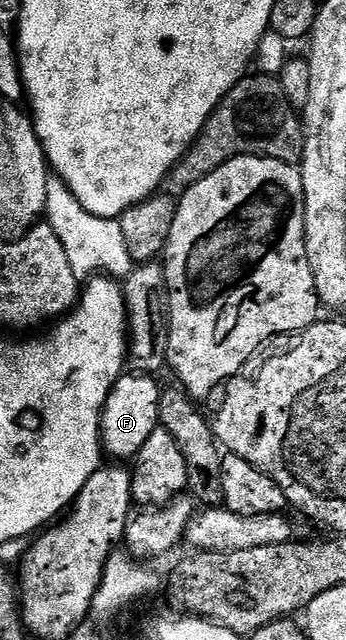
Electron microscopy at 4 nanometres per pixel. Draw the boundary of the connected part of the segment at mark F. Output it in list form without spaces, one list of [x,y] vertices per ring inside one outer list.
[[[137,372],[123,373],[102,409],[102,445],[105,453],[114,460],[132,460],[144,448],[144,440],[159,429],[158,409],[163,387],[158,387],[159,379],[149,374]]]

